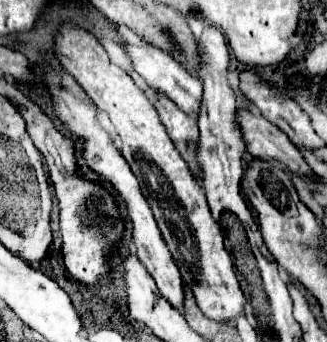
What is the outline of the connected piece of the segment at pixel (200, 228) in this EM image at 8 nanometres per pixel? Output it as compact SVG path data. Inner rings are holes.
M72 25L60 27L56 37L56 55L62 67L74 75L98 109L104 109L116 127L116 133L122 139L124 159L136 175L142 195L152 207L158 229L182 273L184 285L192 291L200 311L214 321L234 321L244 315L246 297L242 295L230 253L224 249L222 229L210 213L204 189L196 181L188 163L180 157L146 93L110 61L104 47L88 31Z

